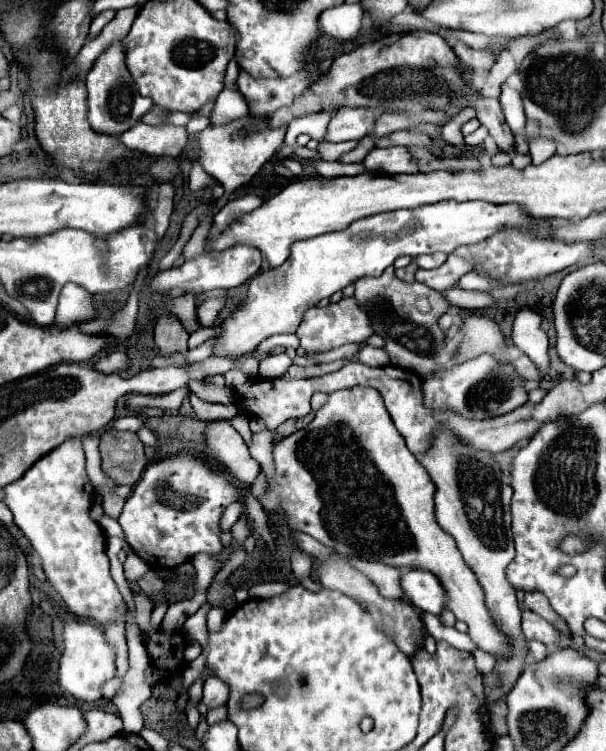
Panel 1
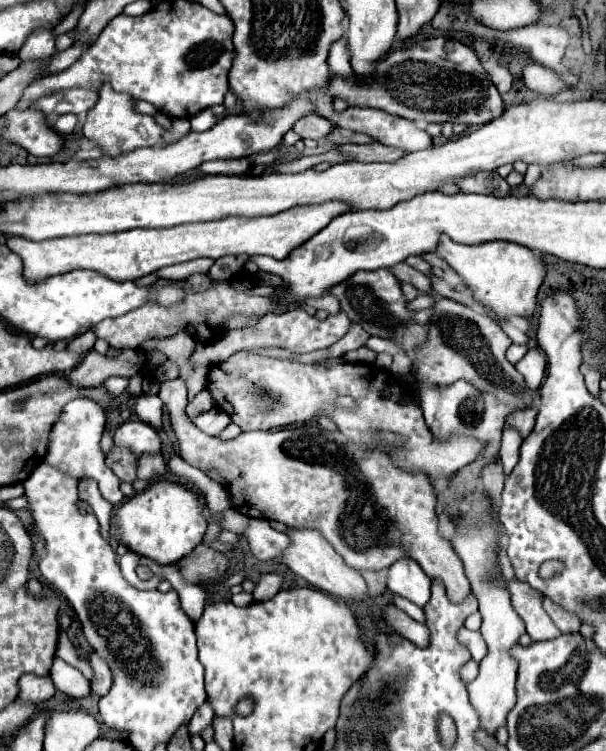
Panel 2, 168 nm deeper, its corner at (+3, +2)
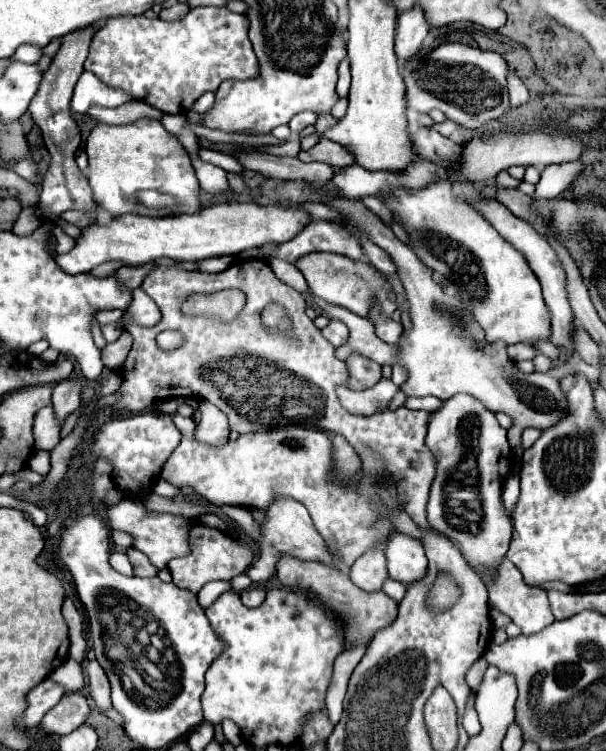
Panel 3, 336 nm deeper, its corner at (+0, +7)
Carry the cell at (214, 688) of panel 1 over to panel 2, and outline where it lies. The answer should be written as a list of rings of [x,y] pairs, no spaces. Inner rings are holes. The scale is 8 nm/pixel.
[[[206,700],[206,702],[196,710],[196,714],[192,716],[192,720],[190,720],[190,724],[188,724],[190,734],[200,734],[208,724],[212,724],[212,718],[214,718],[214,710],[212,710],[210,702]]]

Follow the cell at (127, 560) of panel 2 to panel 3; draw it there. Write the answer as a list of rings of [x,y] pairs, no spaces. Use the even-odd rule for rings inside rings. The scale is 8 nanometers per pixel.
[[[111,553],[109,563],[111,563],[111,567],[113,567],[115,571],[119,571],[121,575],[127,575],[127,577],[133,575],[133,567],[131,567],[131,563],[129,563],[129,559],[127,559],[125,553]]]

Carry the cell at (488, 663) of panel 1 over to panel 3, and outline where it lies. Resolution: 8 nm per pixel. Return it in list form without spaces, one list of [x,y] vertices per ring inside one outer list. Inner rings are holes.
[[[481,657],[481,659],[467,671],[467,685],[469,685],[473,691],[477,691],[479,683],[483,681],[483,673],[485,673],[485,669],[487,669],[487,661]]]

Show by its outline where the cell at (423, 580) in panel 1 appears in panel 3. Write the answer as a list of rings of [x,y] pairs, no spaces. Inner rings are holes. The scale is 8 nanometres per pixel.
[[[391,531],[385,543],[387,571],[389,577],[401,583],[417,581],[427,571],[427,557],[423,553],[421,541],[399,531]]]

